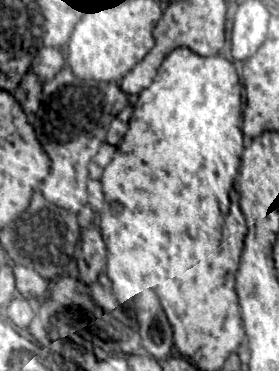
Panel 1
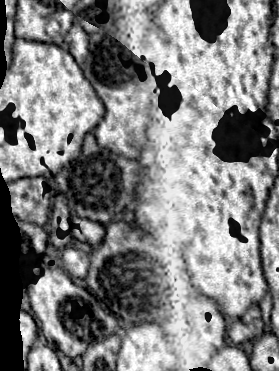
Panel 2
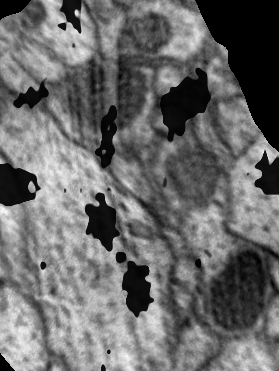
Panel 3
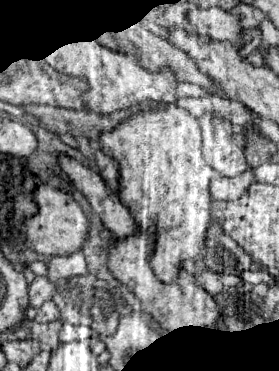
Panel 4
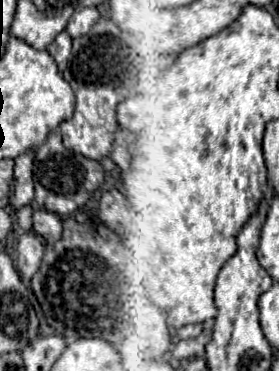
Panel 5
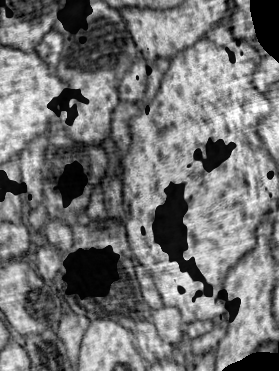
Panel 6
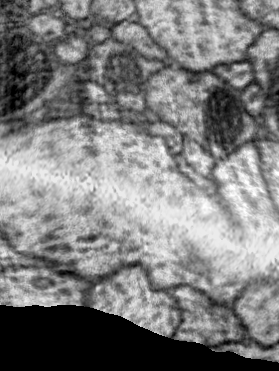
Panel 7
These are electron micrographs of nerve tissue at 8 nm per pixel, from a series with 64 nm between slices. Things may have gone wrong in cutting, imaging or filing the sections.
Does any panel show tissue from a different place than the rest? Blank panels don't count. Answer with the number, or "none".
4

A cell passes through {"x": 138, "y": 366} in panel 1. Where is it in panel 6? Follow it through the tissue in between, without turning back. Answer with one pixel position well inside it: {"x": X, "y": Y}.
{"x": 147, "y": 343}

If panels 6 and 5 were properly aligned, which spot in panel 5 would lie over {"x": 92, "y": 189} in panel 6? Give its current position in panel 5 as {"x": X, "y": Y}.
{"x": 89, "y": 190}

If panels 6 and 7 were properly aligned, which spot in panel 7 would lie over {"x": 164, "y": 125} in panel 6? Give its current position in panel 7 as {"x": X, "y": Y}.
{"x": 153, "y": 169}

